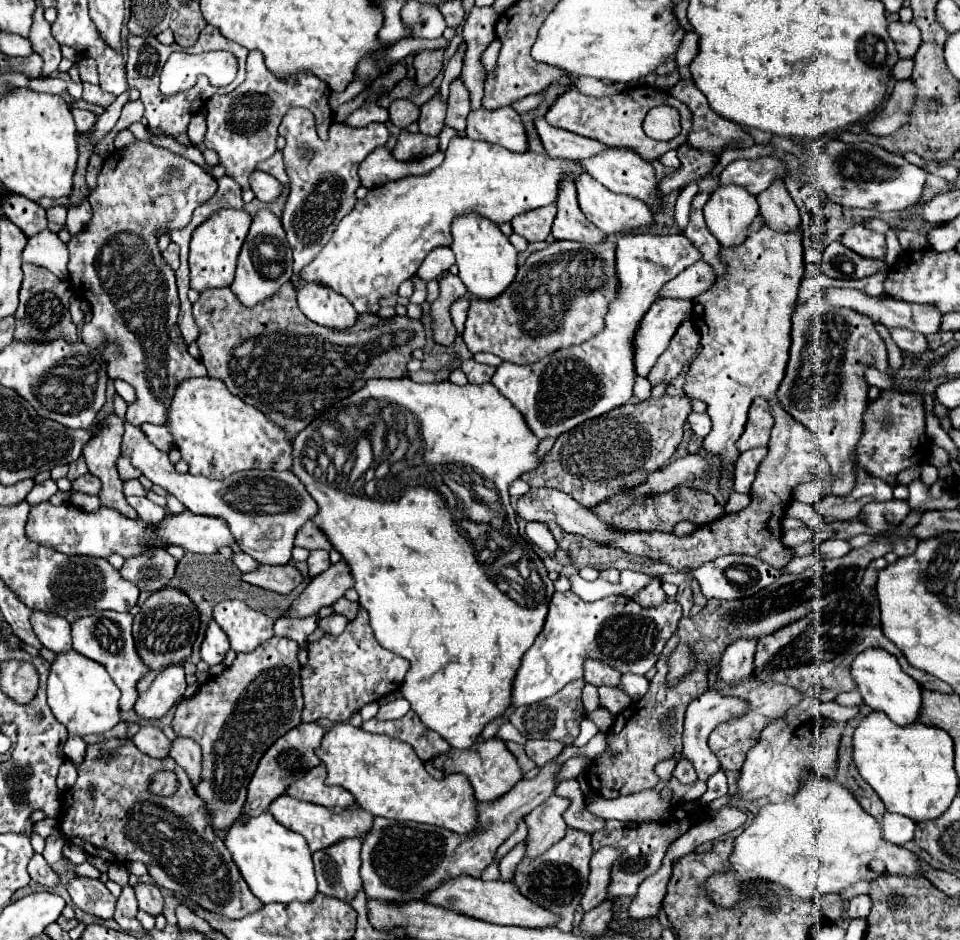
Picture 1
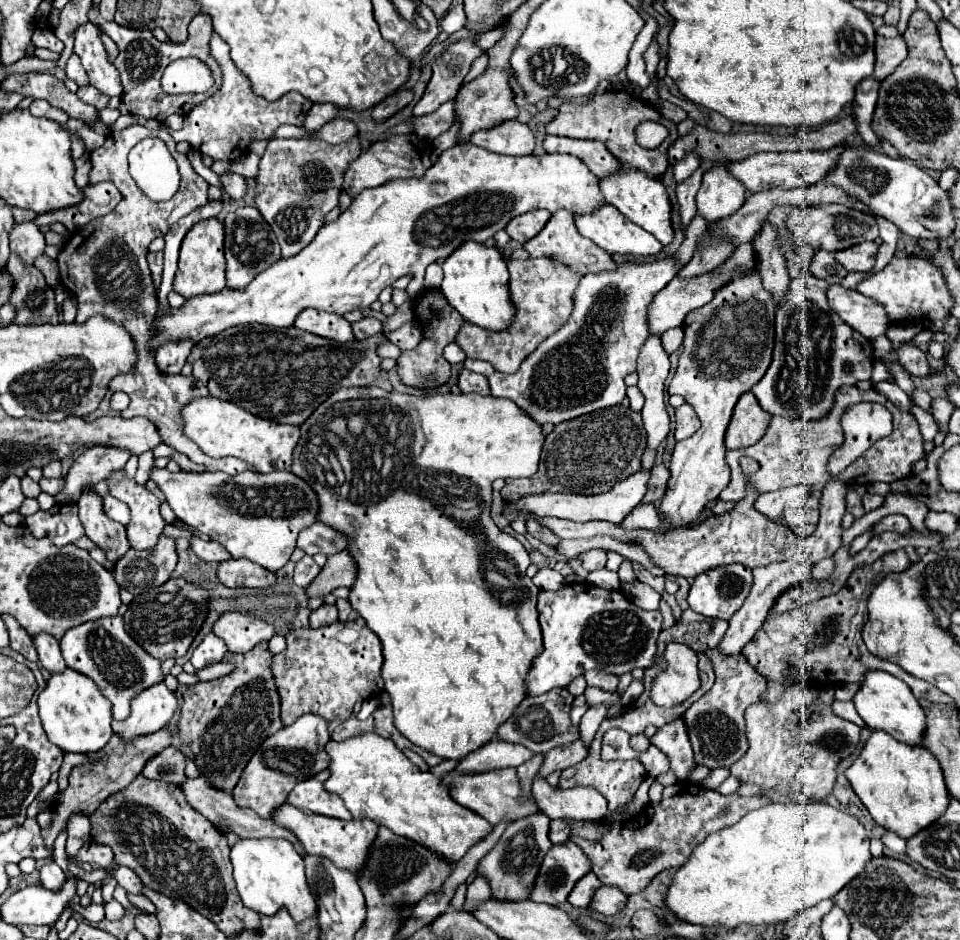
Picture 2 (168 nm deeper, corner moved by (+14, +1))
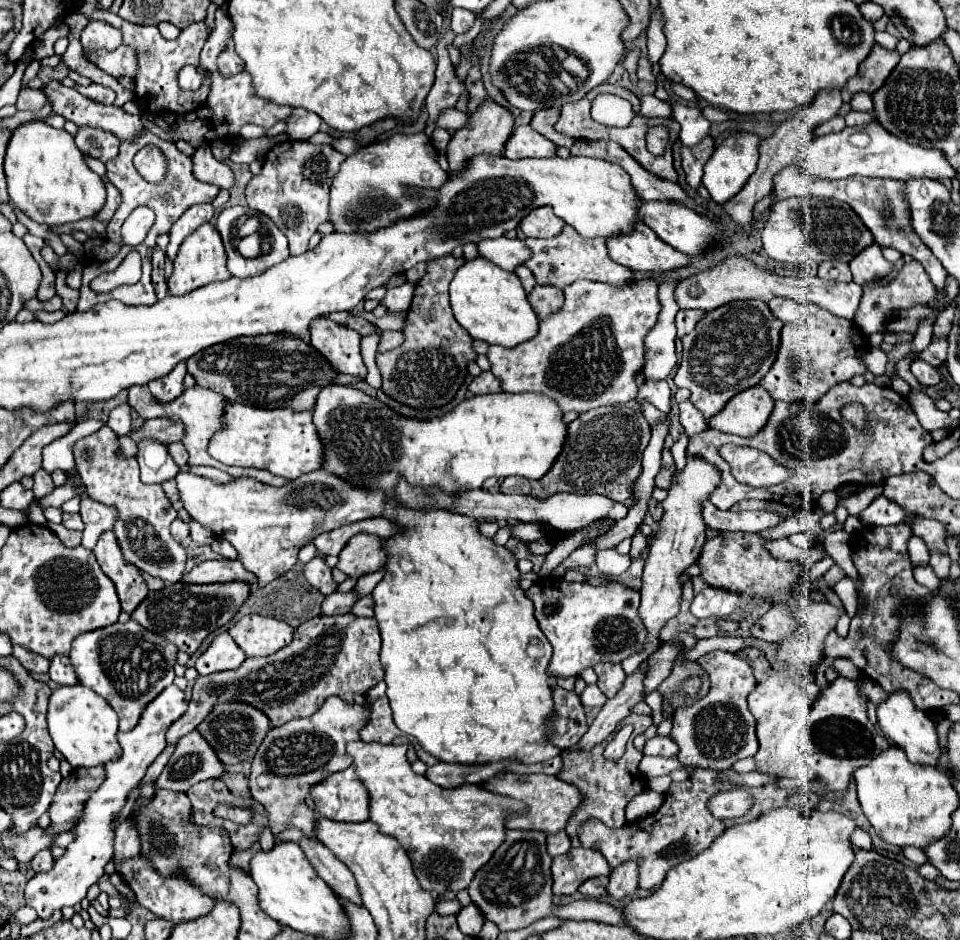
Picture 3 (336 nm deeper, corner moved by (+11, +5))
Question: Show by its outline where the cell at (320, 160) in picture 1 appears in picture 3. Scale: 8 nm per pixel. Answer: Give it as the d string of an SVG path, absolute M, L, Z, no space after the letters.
M283 141L267 151L261 173L255 175L247 189L247 205L265 213L289 239L291 255L299 255L309 247L311 235L329 219L329 187L347 155L331 145L315 145L311 141Z

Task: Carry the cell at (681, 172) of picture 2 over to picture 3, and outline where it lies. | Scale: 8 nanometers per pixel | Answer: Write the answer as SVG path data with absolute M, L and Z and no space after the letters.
M667 101L667 103L673 111L673 119L681 123L679 139L683 147L699 145L709 135L709 127L711 127L711 123L701 115L701 109L687 107L681 101Z

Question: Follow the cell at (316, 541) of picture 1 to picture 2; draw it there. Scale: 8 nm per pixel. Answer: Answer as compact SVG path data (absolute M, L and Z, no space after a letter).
M316 523L298 535L298 547L308 555L316 555L316 553L334 555L334 553L346 549L346 545L348 545L346 541L348 541L346 535L342 535L336 529L330 529L324 523Z

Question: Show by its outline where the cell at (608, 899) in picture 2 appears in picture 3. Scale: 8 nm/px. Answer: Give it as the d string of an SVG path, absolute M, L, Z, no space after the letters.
M627 861L609 875L607 895L621 901L625 897L633 897L635 891L637 891L637 863Z

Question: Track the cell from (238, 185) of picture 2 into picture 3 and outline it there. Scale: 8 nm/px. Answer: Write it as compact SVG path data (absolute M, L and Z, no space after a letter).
M207 143L197 147L197 151L193 155L193 175L199 181L213 183L213 185L227 189L227 191L235 187L235 173L231 171L231 167L227 163L217 161L213 157L211 147Z

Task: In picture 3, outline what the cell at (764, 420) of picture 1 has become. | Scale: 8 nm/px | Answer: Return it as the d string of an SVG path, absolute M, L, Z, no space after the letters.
M755 385L733 397L723 413L717 413L709 425L721 433L753 437L765 427L771 411L773 399L761 385Z

